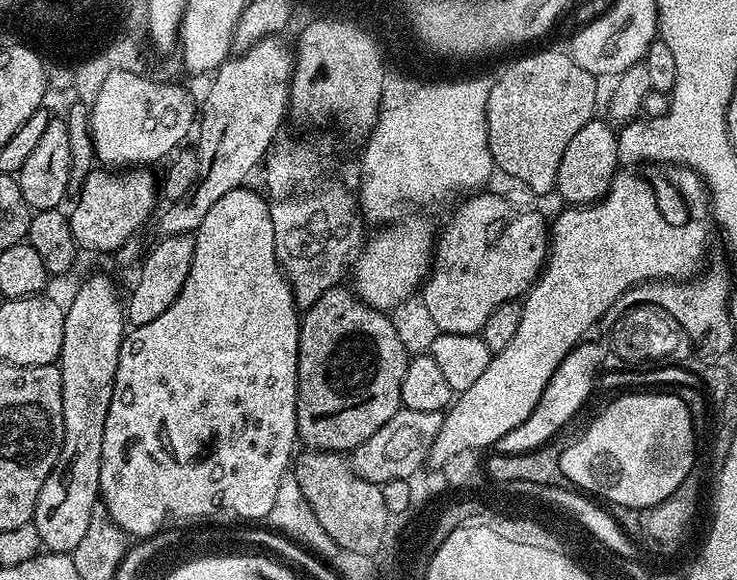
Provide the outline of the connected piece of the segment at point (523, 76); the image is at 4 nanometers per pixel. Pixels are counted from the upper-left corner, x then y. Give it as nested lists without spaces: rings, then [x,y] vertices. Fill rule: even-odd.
[[[532,52],[516,60],[497,80],[491,81],[490,98],[486,98],[486,122],[488,123],[488,149],[492,163],[532,192],[544,196],[555,189],[558,178],[558,162],[562,162],[562,150],[597,115],[597,77],[590,75],[578,62],[564,52]]]

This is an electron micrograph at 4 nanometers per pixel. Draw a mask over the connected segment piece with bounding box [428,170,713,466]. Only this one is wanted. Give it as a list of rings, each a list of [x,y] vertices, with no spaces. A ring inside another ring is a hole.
[[[617,171],[616,177],[612,180],[612,189],[602,199],[596,201],[595,204],[578,204],[561,207],[562,210],[557,214],[556,221],[554,219],[551,221],[548,258],[544,271],[536,279],[536,283],[532,285],[532,289],[523,297],[522,303],[524,309],[522,310],[522,323],[518,326],[518,334],[514,334],[514,342],[510,342],[510,346],[506,346],[506,350],[493,355],[490,366],[486,366],[486,371],[475,380],[474,386],[470,386],[470,390],[459,393],[453,399],[447,411],[444,412],[442,430],[438,430],[438,438],[434,438],[434,446],[428,451],[428,460],[431,463],[434,462],[436,466],[443,466],[450,458],[454,458],[454,454],[462,454],[462,450],[491,449],[504,434],[510,433],[510,430],[514,430],[516,426],[530,417],[534,406],[538,405],[538,400],[542,398],[542,392],[562,360],[570,354],[573,347],[591,333],[588,331],[592,327],[595,329],[599,325],[602,317],[610,310],[610,306],[614,306],[616,299],[628,288],[633,288],[636,284],[643,284],[645,280],[687,280],[695,277],[705,267],[706,261],[704,261],[704,255],[708,252],[708,235],[711,234],[713,228],[713,225],[710,223],[709,209],[707,207],[692,208],[689,210],[688,216],[684,216],[683,210],[678,205],[672,204],[664,212],[659,198],[656,197],[655,186],[648,180],[635,180],[628,172],[631,171]]]

